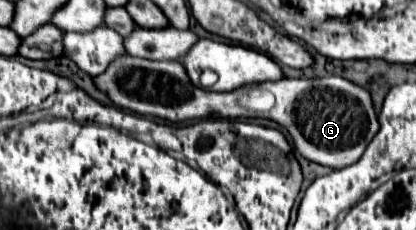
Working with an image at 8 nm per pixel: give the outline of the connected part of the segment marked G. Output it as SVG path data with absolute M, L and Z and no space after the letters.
M338 75L320 79L282 79L278 83L262 83L262 89L274 95L274 107L262 113L288 129L298 153L314 163L342 169L352 165L378 133L380 123L370 93Z

